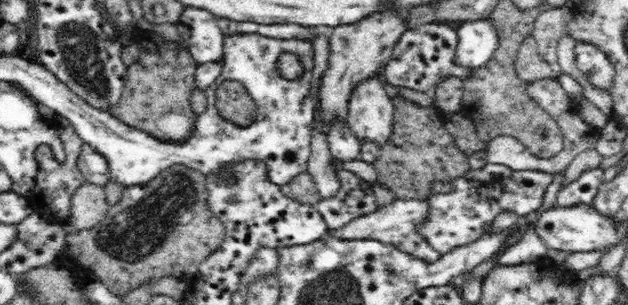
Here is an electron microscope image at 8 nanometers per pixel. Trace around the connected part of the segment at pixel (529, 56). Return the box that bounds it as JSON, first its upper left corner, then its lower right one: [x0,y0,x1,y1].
[515,34,554,83]

